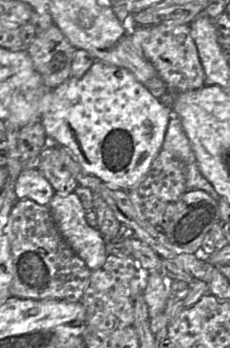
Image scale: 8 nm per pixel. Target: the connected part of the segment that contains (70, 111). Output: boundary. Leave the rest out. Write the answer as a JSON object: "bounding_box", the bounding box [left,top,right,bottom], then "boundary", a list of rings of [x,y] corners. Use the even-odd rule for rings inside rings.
{"bounding_box":[39,61,172,191],"boundary":[[[96,61],[80,78],[70,77],[65,83],[51,89],[39,105],[39,119],[46,136],[65,148],[82,169],[111,185],[113,189],[129,191],[145,178],[152,161],[162,149],[172,109],[156,98],[127,69]]]}

